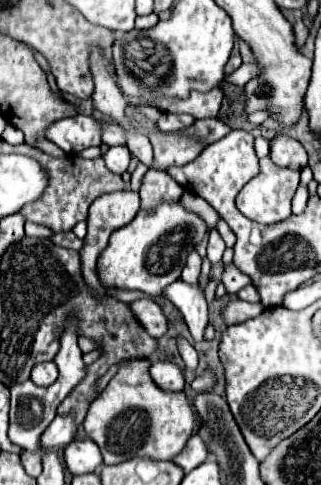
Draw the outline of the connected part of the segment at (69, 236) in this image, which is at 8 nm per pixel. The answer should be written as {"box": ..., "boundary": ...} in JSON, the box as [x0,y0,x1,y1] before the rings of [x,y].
{"box":[49,231,83,252],"boundary":[[[72,231],[54,234],[49,238],[49,241],[50,243],[60,245],[67,249],[74,249],[78,252],[83,247],[83,240],[78,239]]]}

